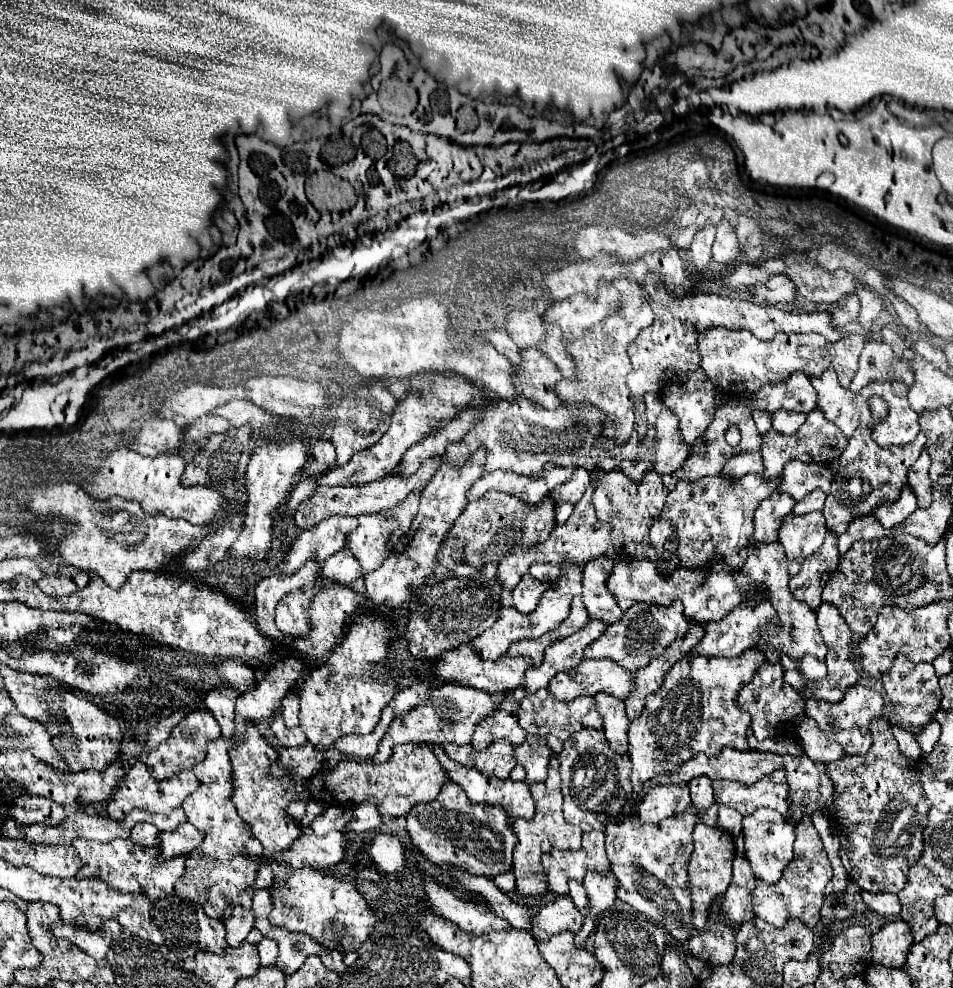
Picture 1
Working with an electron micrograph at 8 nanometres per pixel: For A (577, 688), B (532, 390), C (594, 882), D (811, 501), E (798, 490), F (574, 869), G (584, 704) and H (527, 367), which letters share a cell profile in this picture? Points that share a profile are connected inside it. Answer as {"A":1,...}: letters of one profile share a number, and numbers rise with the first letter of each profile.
{"A":1,"B":2,"C":3,"D":4,"E":5,"F":6,"G":7,"H":2}

